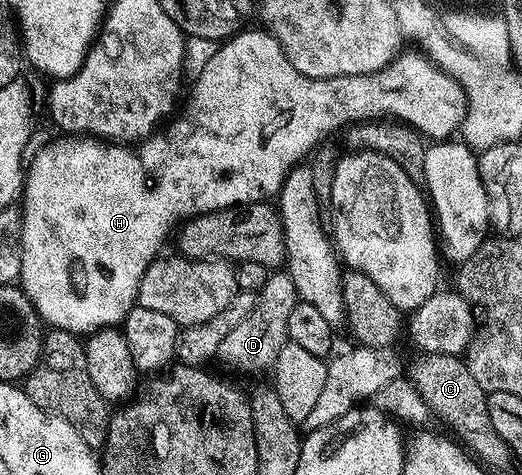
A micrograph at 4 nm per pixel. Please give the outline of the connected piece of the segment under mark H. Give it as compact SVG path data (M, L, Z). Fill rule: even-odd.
M243 29L225 40L219 46L222 48L201 64L202 72L194 88L191 91L189 88L186 108L184 103L165 129L143 140L137 148L138 155L130 153L131 150L126 147L111 147L102 143L86 145L84 141L70 141L74 143L62 145L54 141L28 163L24 175L26 204L20 207L20 286L37 309L43 324L75 333L89 333L99 327L121 324L136 306L140 281L148 265L159 258L158 249L170 226L173 228L179 221L209 211L273 200L284 185L284 177L288 177L293 167L299 166L319 144L329 140L326 138L341 127L349 128L389 117L413 127L427 140L446 141L466 120L464 89L421 50L403 50L376 73L313 79L304 77L300 69L292 66L280 41L276 41L269 31L250 30Z

